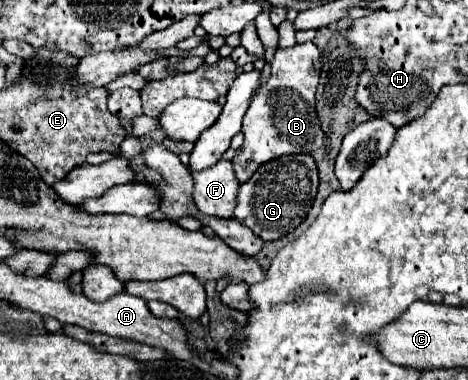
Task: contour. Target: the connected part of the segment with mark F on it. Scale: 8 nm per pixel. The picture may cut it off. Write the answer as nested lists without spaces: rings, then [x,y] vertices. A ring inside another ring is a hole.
[[[220,160],[218,164],[192,174],[194,202],[198,210],[214,218],[232,218],[240,182],[236,180],[232,162]]]

